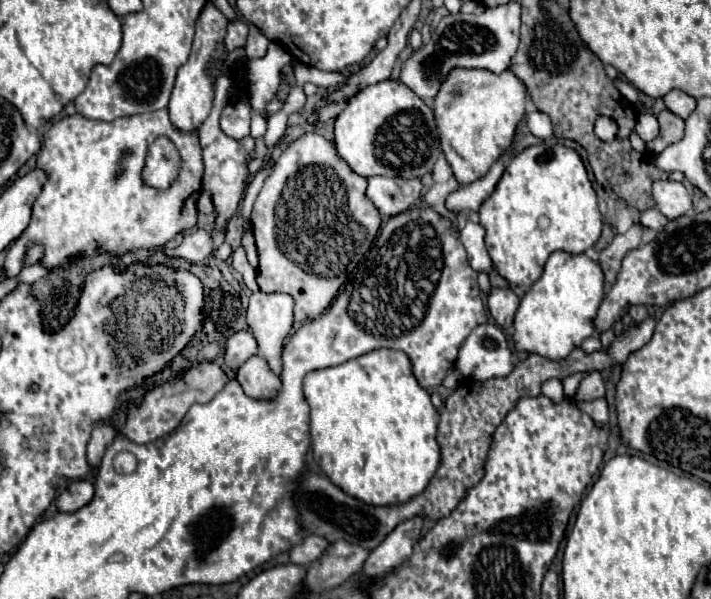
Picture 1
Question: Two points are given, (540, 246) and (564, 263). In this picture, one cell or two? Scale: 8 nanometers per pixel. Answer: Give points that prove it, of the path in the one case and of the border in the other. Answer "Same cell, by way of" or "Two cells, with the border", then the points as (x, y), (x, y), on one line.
Two cells, with the border (524, 290), (532, 287), (532, 284), (540, 279), (550, 254), (557, 251), (569, 252), (570, 254), (585, 253)

